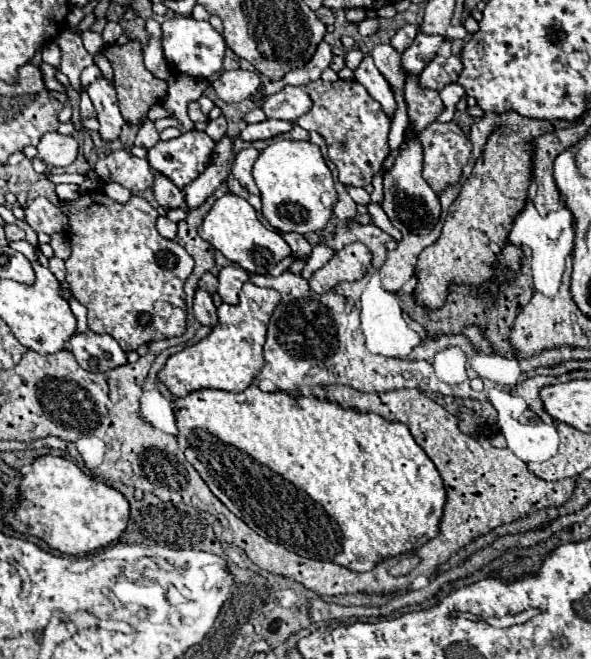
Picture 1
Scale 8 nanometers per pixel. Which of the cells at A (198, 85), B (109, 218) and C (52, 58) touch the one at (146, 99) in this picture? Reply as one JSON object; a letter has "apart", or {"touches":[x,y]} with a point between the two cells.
{"A":{"touches":[166,91]},"B":"apart","C":"apart"}

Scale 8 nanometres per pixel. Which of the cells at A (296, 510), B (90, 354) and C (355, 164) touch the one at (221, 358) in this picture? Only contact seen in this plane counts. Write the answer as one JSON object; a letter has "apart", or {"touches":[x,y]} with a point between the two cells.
{"A":{"touches":[215,389]},"B":"apart","C":"apart"}

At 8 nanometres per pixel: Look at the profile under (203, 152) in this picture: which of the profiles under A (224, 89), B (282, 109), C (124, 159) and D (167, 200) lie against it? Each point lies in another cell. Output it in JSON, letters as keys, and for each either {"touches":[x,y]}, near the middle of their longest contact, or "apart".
{"A":"apart","B":"apart","C":{"touches":[150,165]},"D":{"touches":[170,180]}}

